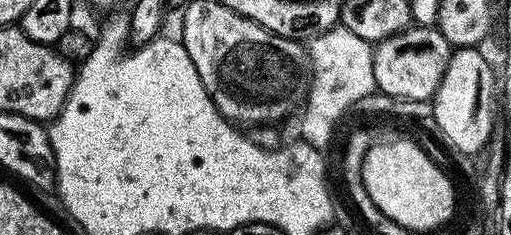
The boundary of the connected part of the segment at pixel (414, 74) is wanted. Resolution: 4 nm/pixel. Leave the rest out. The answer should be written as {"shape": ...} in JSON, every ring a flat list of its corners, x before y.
{"shape":[[412,25,406,31,390,35,374,44,373,77,380,92,397,99,409,101,434,100,445,69,451,60,452,46,436,26]]}

